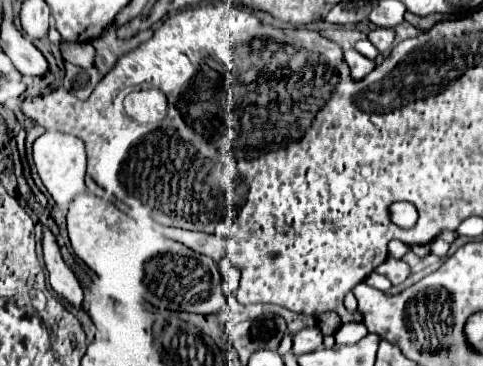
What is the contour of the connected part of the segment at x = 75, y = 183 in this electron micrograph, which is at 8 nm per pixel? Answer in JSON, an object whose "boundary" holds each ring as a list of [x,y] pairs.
{"boundary":[[[49,130],[41,134],[33,142],[33,160],[39,178],[43,180],[47,192],[53,196],[59,208],[65,208],[79,192],[85,190],[85,144],[77,136],[63,134],[57,130]]]}

